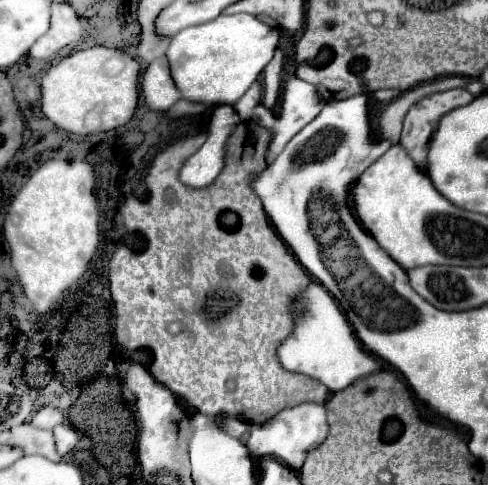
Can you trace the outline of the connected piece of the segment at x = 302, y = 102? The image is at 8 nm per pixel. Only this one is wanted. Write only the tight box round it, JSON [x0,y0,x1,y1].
[253,79,322,161]

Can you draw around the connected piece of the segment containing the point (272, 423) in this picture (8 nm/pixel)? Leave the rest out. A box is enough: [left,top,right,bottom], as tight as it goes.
[246,403,328,469]

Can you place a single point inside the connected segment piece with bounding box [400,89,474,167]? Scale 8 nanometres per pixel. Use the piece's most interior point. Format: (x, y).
(422, 118)

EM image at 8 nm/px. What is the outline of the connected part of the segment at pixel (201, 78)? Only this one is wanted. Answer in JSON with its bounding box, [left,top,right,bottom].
[166,13,278,105]

